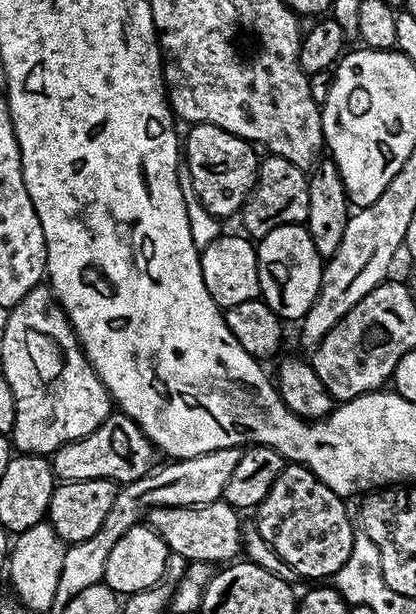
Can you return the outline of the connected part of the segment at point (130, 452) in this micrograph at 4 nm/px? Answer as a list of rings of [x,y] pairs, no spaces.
[[[115,410],[105,418],[105,422],[101,422],[101,426],[97,426],[97,430],[93,430],[93,434],[85,434],[85,438],[61,445],[50,457],[50,462],[56,481],[85,482],[89,478],[105,478],[122,486],[152,471],[155,456],[157,452],[151,439],[141,431],[137,422],[124,412]]]

